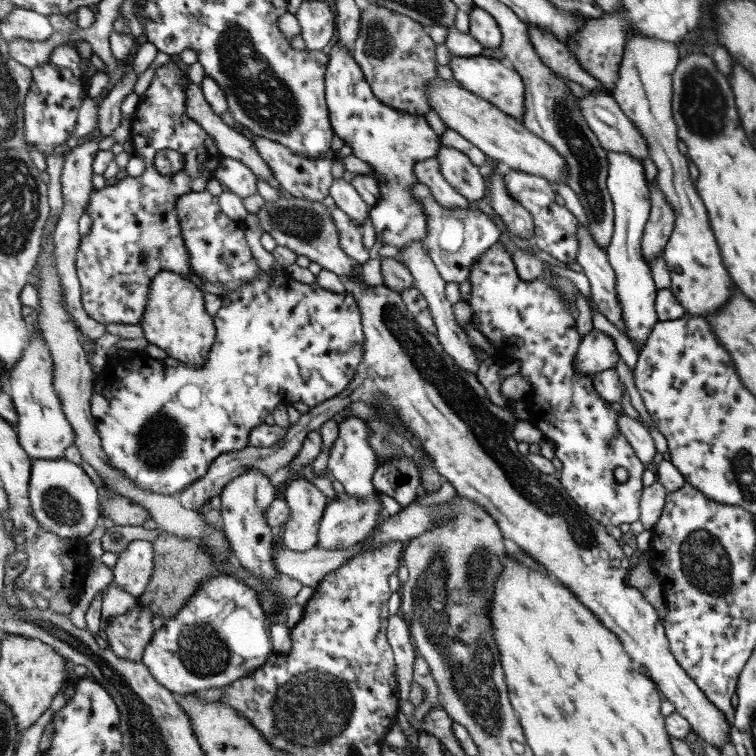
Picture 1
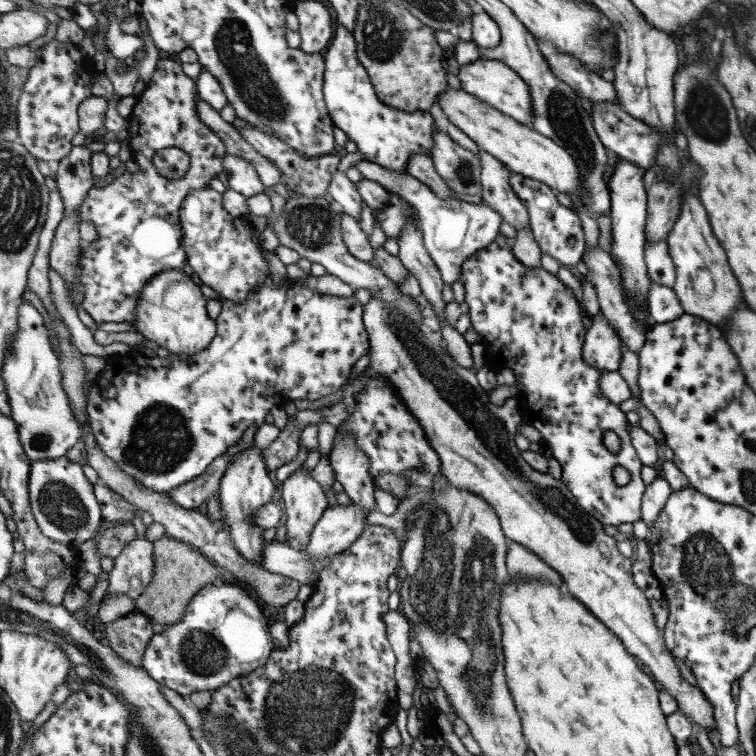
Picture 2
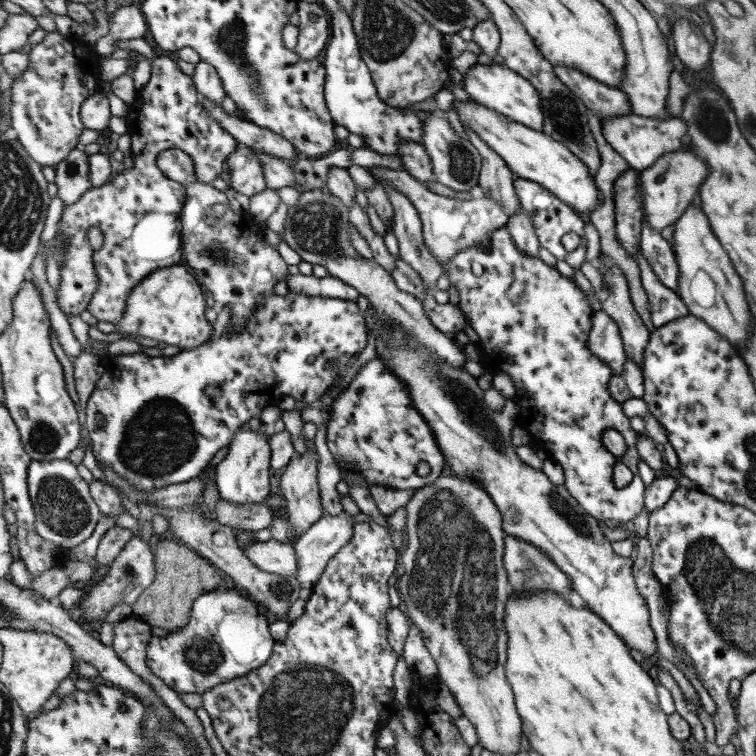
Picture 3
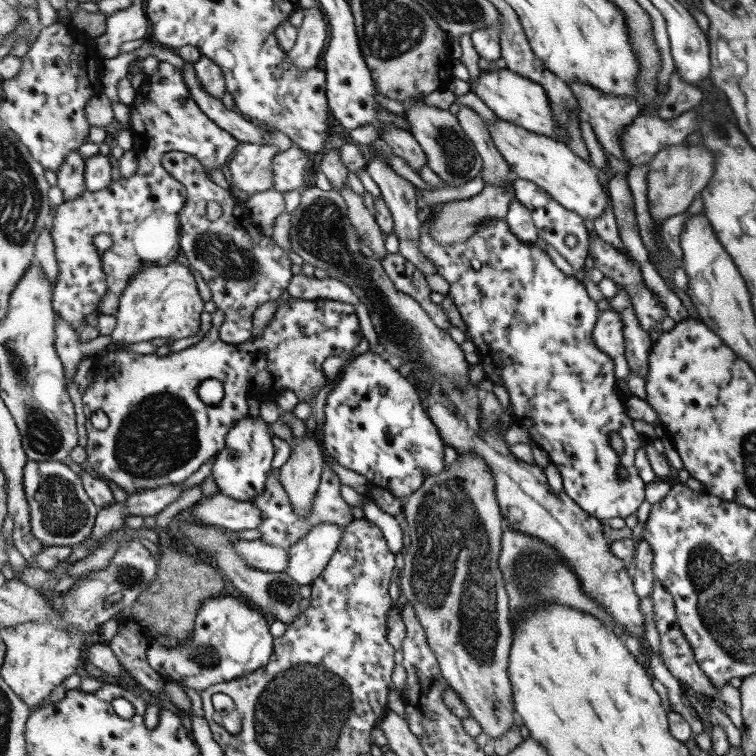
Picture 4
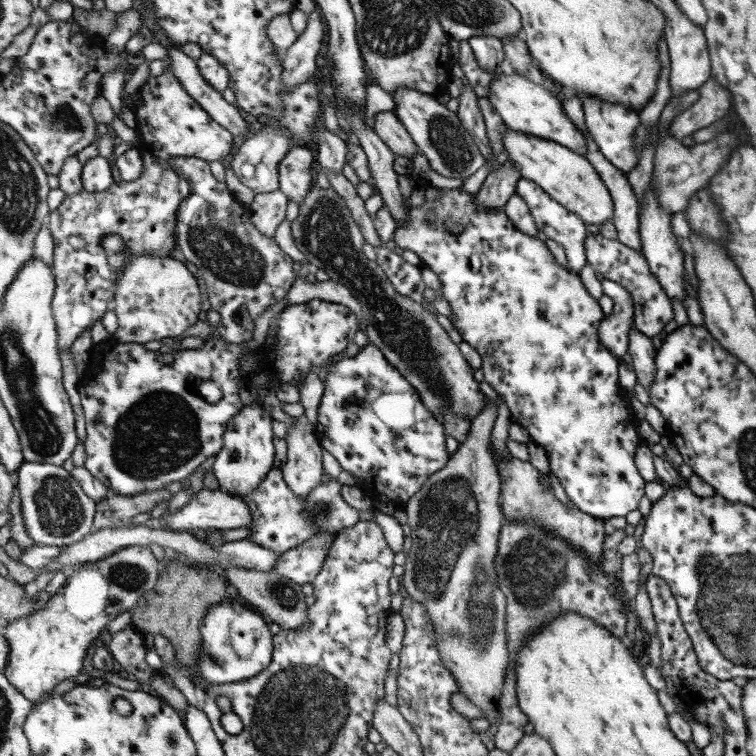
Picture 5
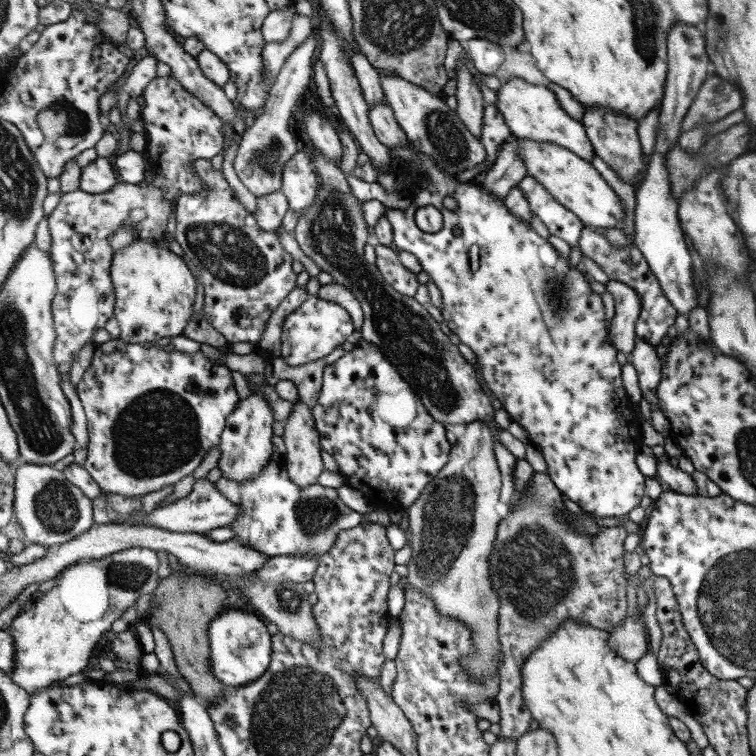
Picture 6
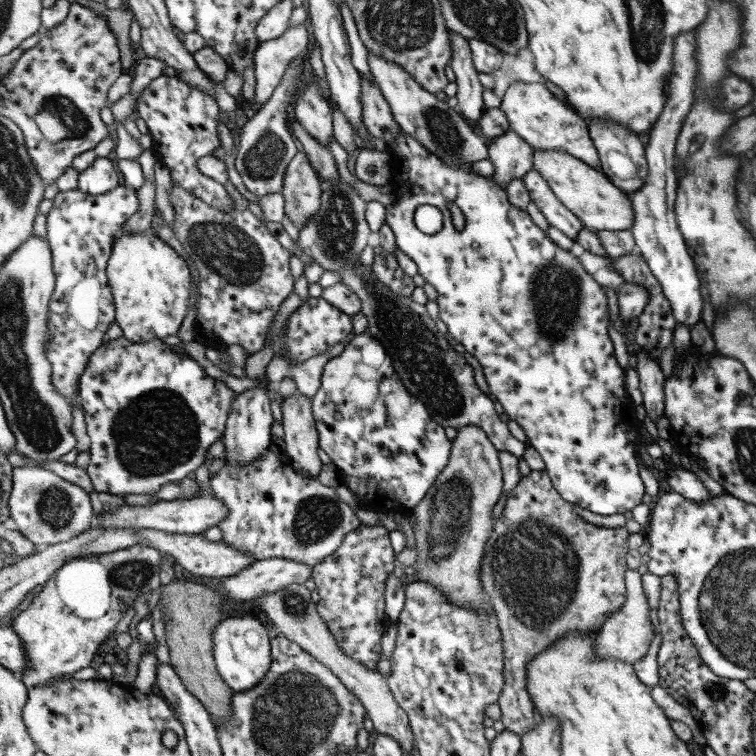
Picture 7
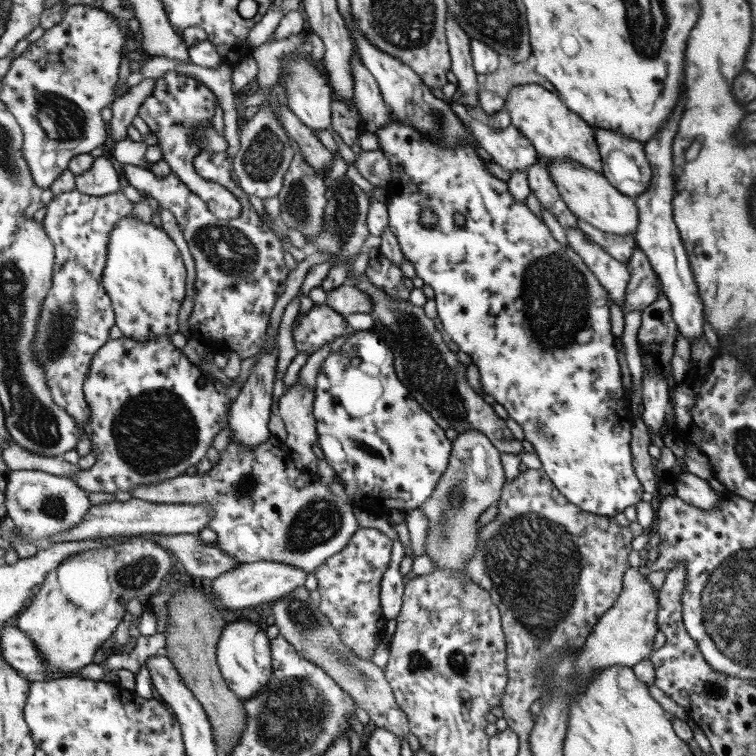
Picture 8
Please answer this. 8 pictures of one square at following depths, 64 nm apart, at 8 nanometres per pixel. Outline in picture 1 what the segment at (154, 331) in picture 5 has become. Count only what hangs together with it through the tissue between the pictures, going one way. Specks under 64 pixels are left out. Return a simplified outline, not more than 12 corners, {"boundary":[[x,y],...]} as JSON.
{"boundary":[[160,272],[140,323],[193,368],[216,343],[194,278]]}

